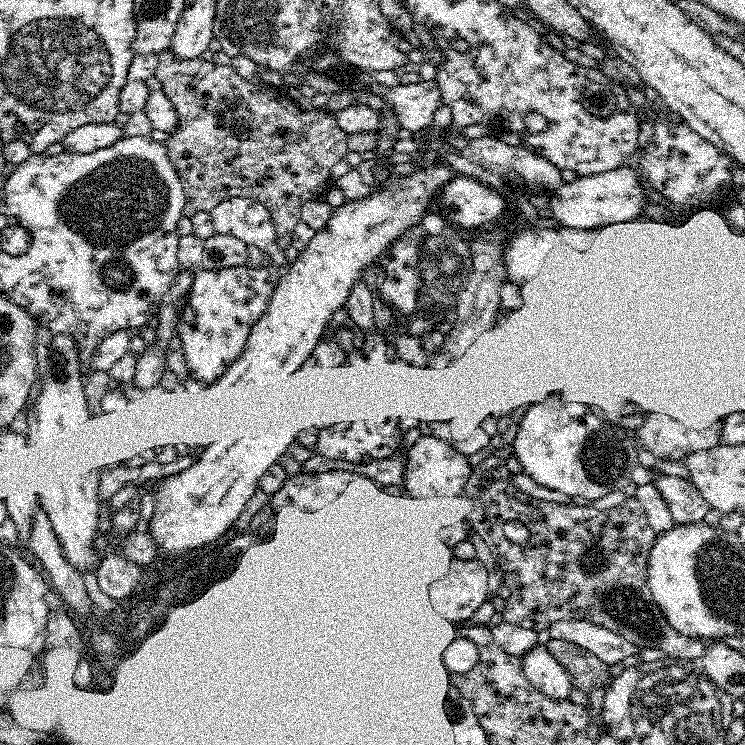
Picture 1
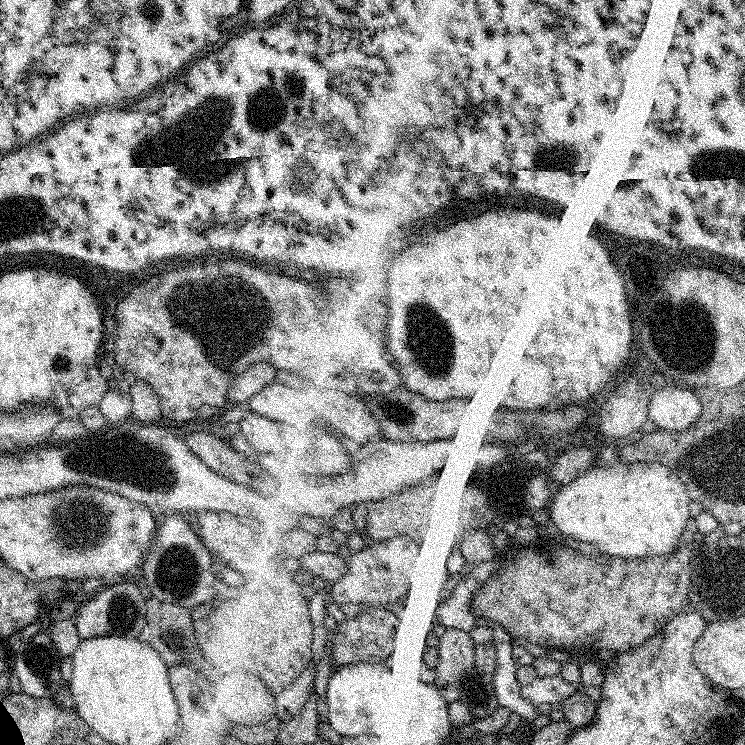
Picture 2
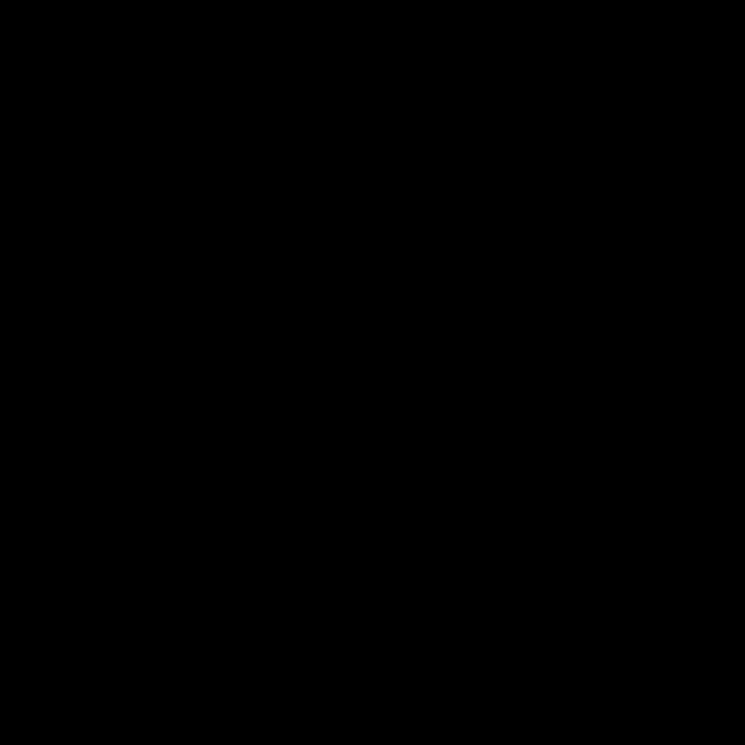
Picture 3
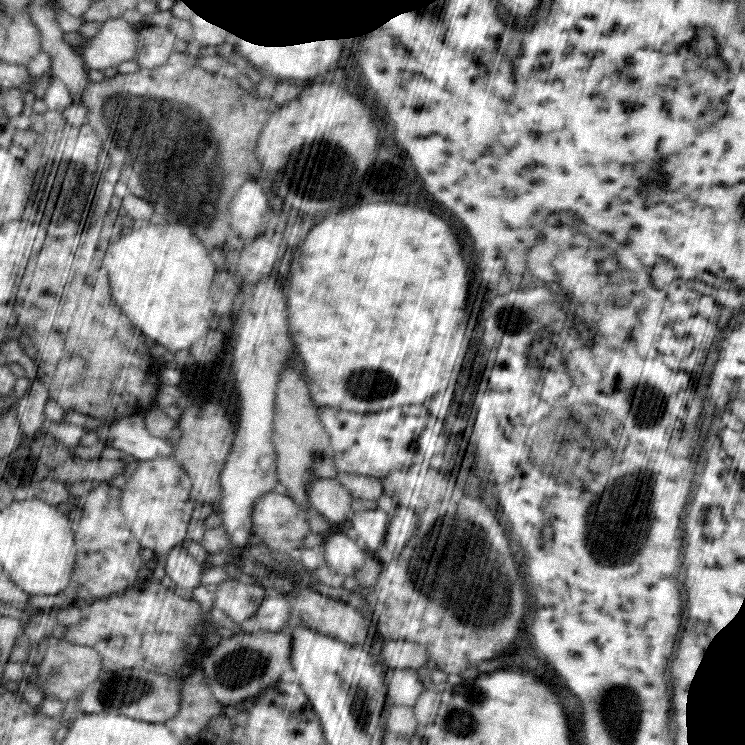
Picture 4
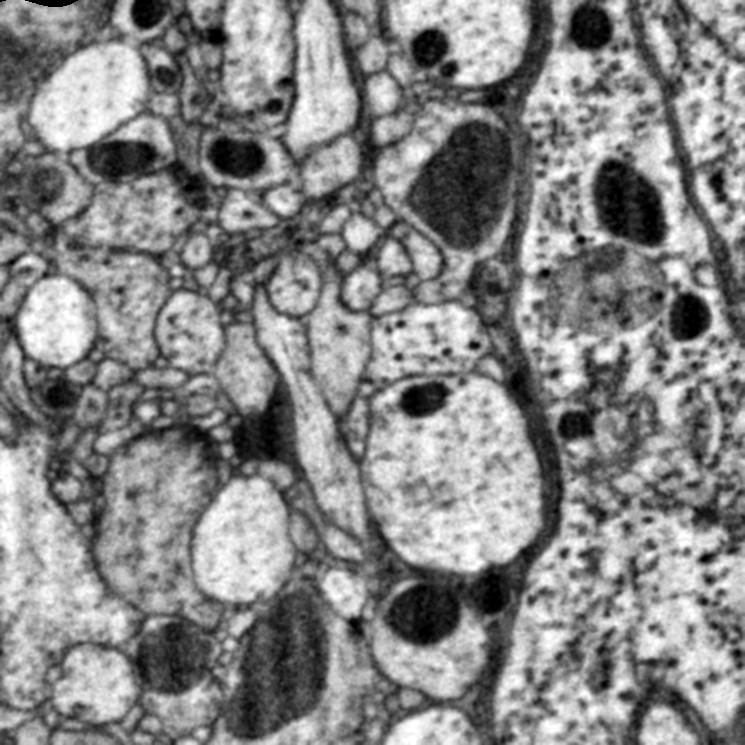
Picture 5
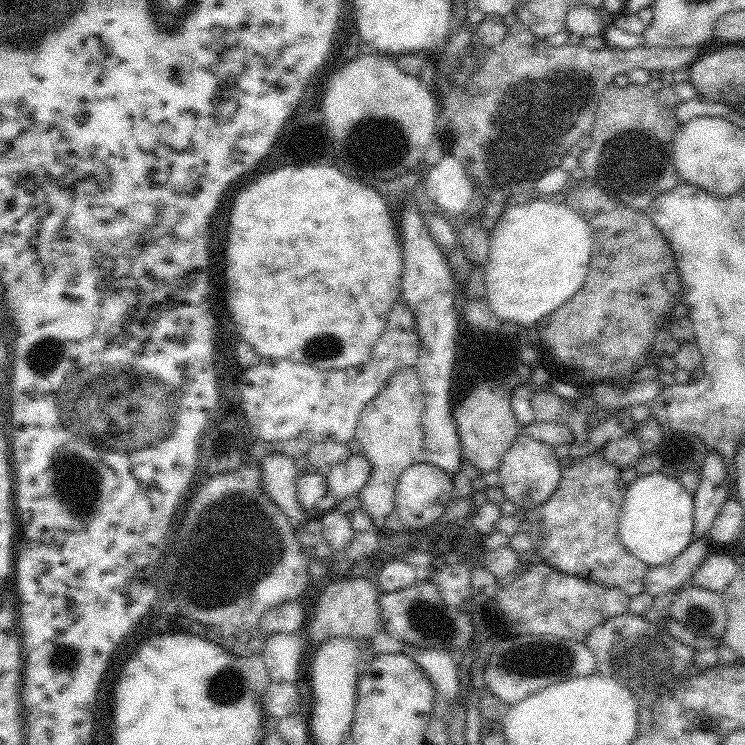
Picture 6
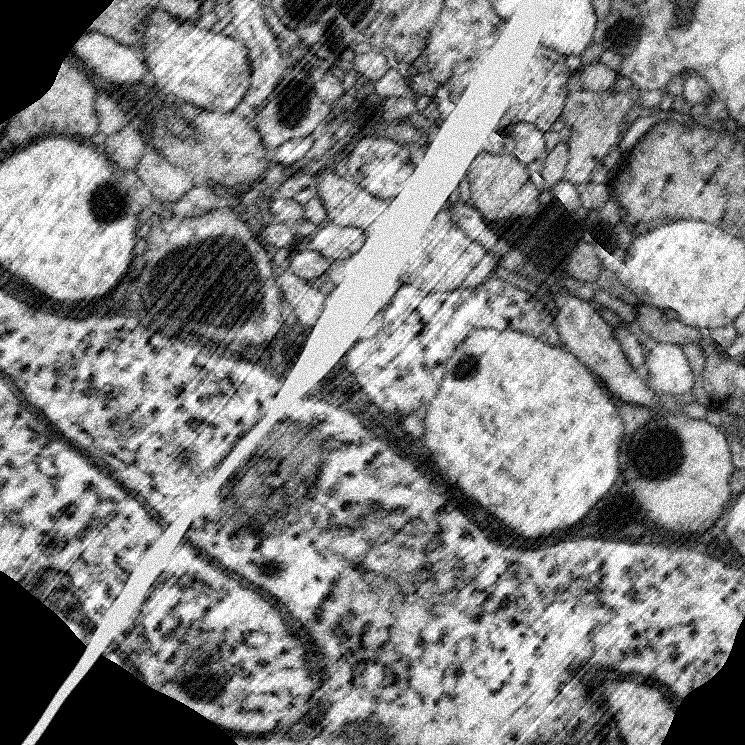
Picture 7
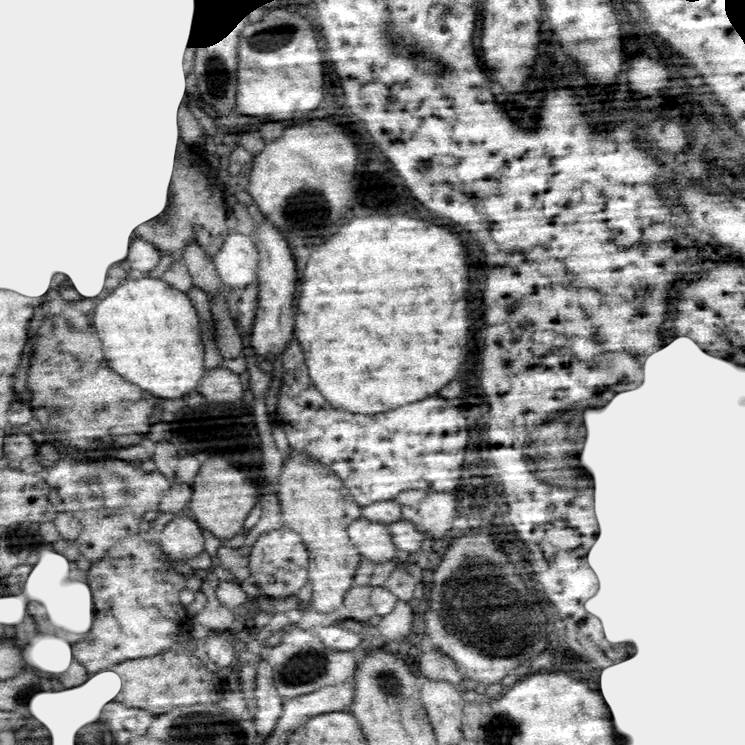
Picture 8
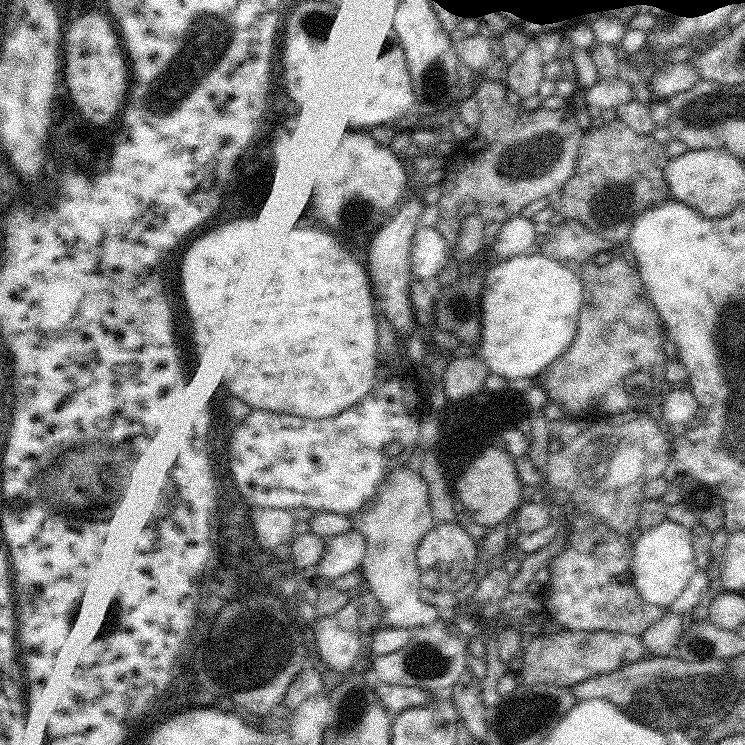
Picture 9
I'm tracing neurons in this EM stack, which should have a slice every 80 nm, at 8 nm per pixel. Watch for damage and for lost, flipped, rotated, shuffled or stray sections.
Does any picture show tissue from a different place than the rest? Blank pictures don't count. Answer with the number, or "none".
1

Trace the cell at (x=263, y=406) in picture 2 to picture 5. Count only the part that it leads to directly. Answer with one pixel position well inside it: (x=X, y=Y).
(x=394, y=261)

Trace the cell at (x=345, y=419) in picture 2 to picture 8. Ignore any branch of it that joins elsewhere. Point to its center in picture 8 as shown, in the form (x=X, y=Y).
(x=372, y=541)

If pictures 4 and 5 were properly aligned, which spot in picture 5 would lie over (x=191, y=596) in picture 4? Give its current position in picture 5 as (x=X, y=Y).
(x=196, y=235)

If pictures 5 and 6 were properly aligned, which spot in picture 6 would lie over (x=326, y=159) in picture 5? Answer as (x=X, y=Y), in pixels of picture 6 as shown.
(x=355, y=606)

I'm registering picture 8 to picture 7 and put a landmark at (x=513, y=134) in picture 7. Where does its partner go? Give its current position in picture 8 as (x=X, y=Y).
(x=175, y=558)

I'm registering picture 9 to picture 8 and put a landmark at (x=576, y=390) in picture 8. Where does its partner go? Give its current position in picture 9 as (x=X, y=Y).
(x=95, y=423)

